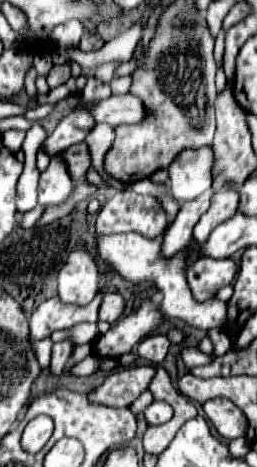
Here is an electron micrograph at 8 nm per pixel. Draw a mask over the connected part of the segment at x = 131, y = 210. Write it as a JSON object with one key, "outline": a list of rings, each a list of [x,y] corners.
{"outline":[[[132,190],[118,192],[102,206],[96,220],[98,234],[136,230],[148,238],[154,238],[162,234],[166,226],[168,220],[162,206],[152,196],[140,196]]]}

